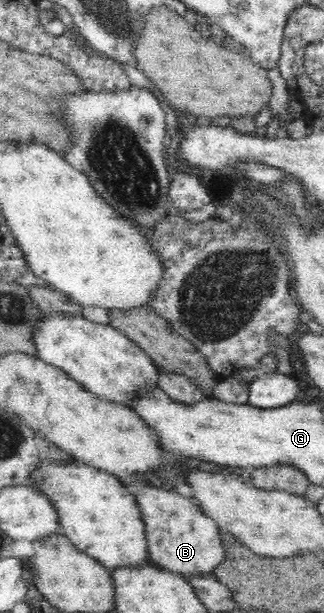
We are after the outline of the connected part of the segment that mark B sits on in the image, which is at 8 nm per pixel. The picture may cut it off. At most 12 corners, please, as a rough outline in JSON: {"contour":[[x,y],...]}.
{"contour":[[177,492],[135,494],[151,563],[210,575],[225,561],[219,524]]}

